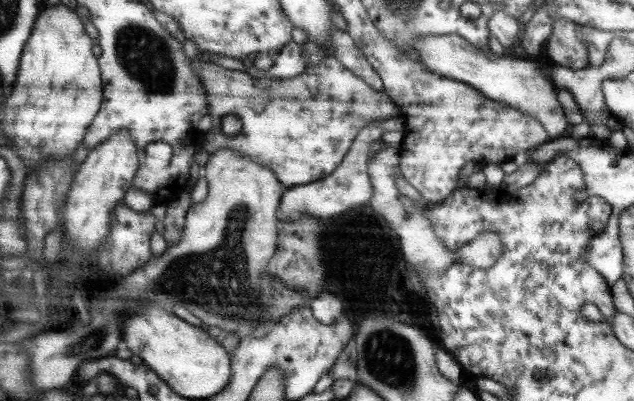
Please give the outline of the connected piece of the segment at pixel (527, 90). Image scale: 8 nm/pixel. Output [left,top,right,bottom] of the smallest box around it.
[410,34,568,139]

